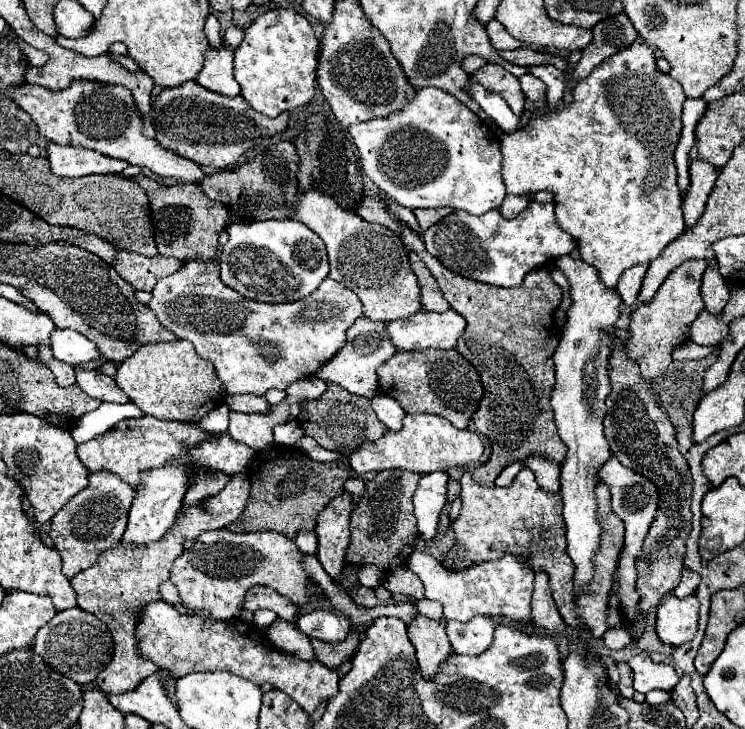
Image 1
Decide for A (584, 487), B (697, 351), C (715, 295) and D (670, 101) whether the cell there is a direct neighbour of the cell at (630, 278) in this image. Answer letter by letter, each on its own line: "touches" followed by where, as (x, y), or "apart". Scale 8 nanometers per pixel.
A: touches (619, 296)
B: apart
C: apart
D: touches (627, 268)

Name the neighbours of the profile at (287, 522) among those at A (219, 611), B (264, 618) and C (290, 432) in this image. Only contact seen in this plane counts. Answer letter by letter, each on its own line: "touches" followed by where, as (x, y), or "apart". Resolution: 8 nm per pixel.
A: touches (261, 530)
B: apart
C: touches (283, 444)

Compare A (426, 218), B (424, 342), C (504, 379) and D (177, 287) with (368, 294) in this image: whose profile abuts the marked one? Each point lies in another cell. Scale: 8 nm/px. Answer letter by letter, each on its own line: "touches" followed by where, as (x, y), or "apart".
A: apart
B: touches (404, 318)
C: touches (403, 242)
D: touches (350, 290)

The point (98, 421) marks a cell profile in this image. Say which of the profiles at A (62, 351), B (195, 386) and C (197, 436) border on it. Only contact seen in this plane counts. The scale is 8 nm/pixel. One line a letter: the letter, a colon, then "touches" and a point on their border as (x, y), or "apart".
A: apart
B: touches (138, 406)
C: touches (111, 428)

